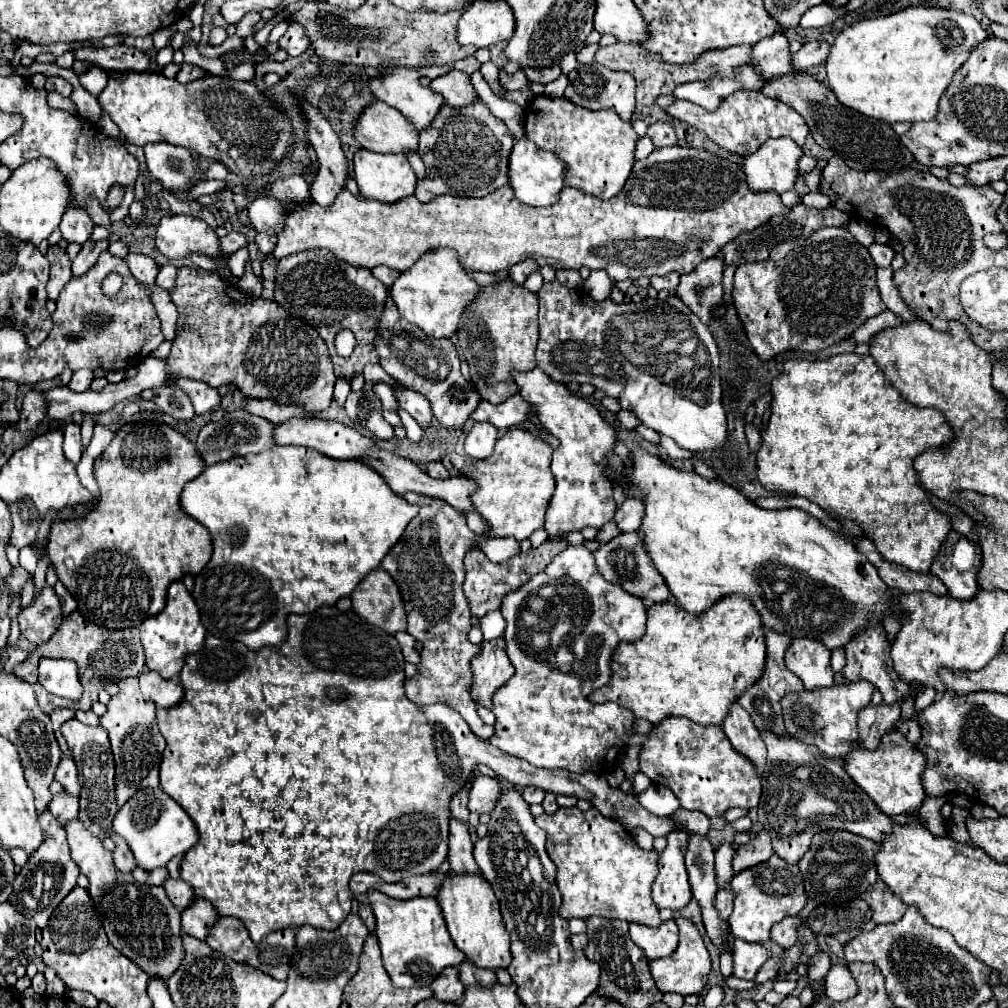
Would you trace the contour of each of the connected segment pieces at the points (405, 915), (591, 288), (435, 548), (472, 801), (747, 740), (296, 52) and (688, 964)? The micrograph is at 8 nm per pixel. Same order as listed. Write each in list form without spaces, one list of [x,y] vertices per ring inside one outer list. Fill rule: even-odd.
[[[370,890],[368,900],[376,916],[374,934],[382,948],[384,968],[394,986],[430,986],[442,968],[456,966],[466,958],[462,952],[458,952],[456,944],[452,944],[452,938],[444,928],[444,918],[440,916],[440,906],[432,896],[396,900],[378,890]]]
[[[592,270],[590,276],[584,280],[584,290],[596,300],[608,298],[612,286],[614,286],[614,282],[608,278],[606,270]]]
[[[406,494],[404,500],[418,504],[420,512],[404,530],[412,534],[404,534],[404,538],[384,556],[380,566],[400,588],[408,618],[408,634],[412,634],[422,644],[418,672],[412,678],[406,678],[404,684],[406,696],[418,706],[436,702],[450,706],[468,722],[478,738],[488,740],[492,736],[492,728],[482,722],[476,712],[476,704],[468,696],[468,684],[472,680],[470,658],[476,654],[478,646],[472,646],[466,638],[472,624],[470,608],[462,594],[462,560],[468,550],[480,544],[480,538],[468,528],[464,514],[454,510],[448,502],[422,494]],[[426,602],[440,602],[442,606],[428,606]]]
[[[478,774],[474,778],[470,794],[468,794],[468,810],[476,812],[478,816],[490,814],[494,804],[496,804],[496,796],[500,796],[498,780]]]
[[[736,702],[732,704],[730,712],[724,718],[722,730],[726,734],[726,738],[730,740],[730,744],[744,754],[746,758],[752,760],[752,764],[756,766],[758,774],[762,774],[764,764],[766,764],[766,746],[752,722],[752,718],[748,716],[748,712]]]
[[[290,22],[286,34],[280,38],[280,48],[284,48],[290,56],[302,56],[308,46],[310,46],[310,38],[306,36],[306,30],[302,24],[296,24],[296,22]]]
[[[676,918],[676,924],[680,928],[680,942],[678,948],[666,956],[666,958],[656,958],[650,960],[650,974],[656,982],[656,986],[662,992],[676,992],[676,994],[700,994],[702,988],[706,986],[706,978],[710,972],[710,956],[708,950],[702,942],[702,936],[698,932],[698,928],[688,920],[688,918]]]

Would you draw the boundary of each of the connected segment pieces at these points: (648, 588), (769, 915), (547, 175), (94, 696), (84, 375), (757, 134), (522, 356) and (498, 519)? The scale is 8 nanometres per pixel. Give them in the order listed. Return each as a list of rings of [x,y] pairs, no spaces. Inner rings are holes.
[[[624,532],[610,542],[600,544],[600,548],[594,552],[594,560],[596,568],[608,582],[622,586],[628,594],[638,596],[648,604],[666,602],[672,596],[664,584],[664,578],[656,572],[656,568],[652,568],[652,560],[644,556],[644,548],[640,548],[640,532]]]
[[[776,854],[770,860],[736,874],[732,880],[732,892],[734,910],[728,918],[730,932],[734,938],[746,942],[766,942],[770,938],[772,924],[780,922],[786,916],[796,916],[806,904],[804,882],[798,866],[790,866],[784,858]]]
[[[520,138],[520,140],[516,140],[512,154],[510,154],[508,184],[512,186],[512,190],[520,202],[524,202],[528,206],[550,206],[552,202],[558,200],[558,194],[564,188],[562,170],[564,170],[564,162],[556,154],[544,152],[530,140]]]
[[[74,612],[72,616],[64,618],[58,632],[46,644],[36,646],[36,650],[30,652],[28,658],[22,664],[16,664],[12,672],[18,678],[22,678],[22,680],[26,680],[28,684],[34,686],[36,696],[40,700],[40,708],[44,708],[44,712],[50,714],[58,706],[70,706],[74,710],[78,710],[78,708],[90,710],[92,704],[98,700],[98,692],[104,690],[108,682],[120,682],[122,678],[138,676],[142,672],[142,668],[144,668],[144,650],[142,650],[142,644],[140,644],[138,628],[108,630],[108,628],[100,628],[96,624],[88,624],[88,620],[84,620],[84,616],[80,616],[80,612]],[[40,658],[70,658],[78,664],[78,674],[80,674],[80,680],[82,680],[82,686],[84,686],[82,704],[54,698],[52,694],[48,694],[42,688],[42,684],[38,682],[38,662],[40,662]]]
[[[76,370],[72,380],[68,382],[68,388],[74,392],[84,392],[88,390],[92,378],[94,378],[94,370]]]
[[[738,90],[730,96],[726,96],[720,104],[720,108],[716,110],[704,110],[692,102],[684,102],[684,100],[674,100],[674,104],[670,104],[666,108],[666,112],[680,120],[686,122],[698,130],[702,130],[712,142],[716,142],[720,148],[738,154],[738,156],[750,156],[752,152],[756,152],[768,138],[780,138],[780,136],[788,136],[792,138],[796,144],[800,144],[800,148],[806,142],[808,136],[808,126],[804,122],[804,118],[800,118],[794,108],[786,106],[780,100],[774,98],[766,98],[762,92],[752,92],[752,90]]]
[[[510,278],[482,286],[480,294],[472,304],[462,312],[460,324],[458,324],[458,344],[462,348],[462,354],[470,366],[472,380],[478,388],[478,394],[482,400],[488,400],[492,404],[500,404],[504,398],[516,394],[516,384],[510,376],[510,370],[532,370],[534,364],[534,350],[538,342],[538,296],[530,290],[526,290],[522,284],[512,282]]]
[[[510,428],[494,448],[494,454],[484,460],[454,458],[452,466],[458,474],[476,482],[476,492],[470,496],[476,512],[488,528],[488,536],[512,536],[516,540],[528,538],[544,526],[544,508],[552,496],[554,480],[548,472],[552,448],[528,430]]]

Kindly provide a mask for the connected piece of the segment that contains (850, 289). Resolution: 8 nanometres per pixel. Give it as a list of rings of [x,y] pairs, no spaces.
[[[820,228],[804,246],[788,252],[784,260],[764,264],[744,264],[736,270],[732,290],[736,312],[744,324],[746,336],[760,360],[770,360],[786,350],[818,352],[848,338],[870,316],[886,310],[876,286],[876,266],[868,250],[848,232],[848,228]]]

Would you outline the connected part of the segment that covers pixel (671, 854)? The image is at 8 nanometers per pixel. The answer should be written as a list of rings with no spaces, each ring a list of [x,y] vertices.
[[[674,830],[666,836],[666,840],[668,846],[658,860],[660,874],[652,884],[652,898],[658,908],[680,910],[692,900],[688,872],[684,866],[684,856],[688,850],[688,834],[684,830]]]

